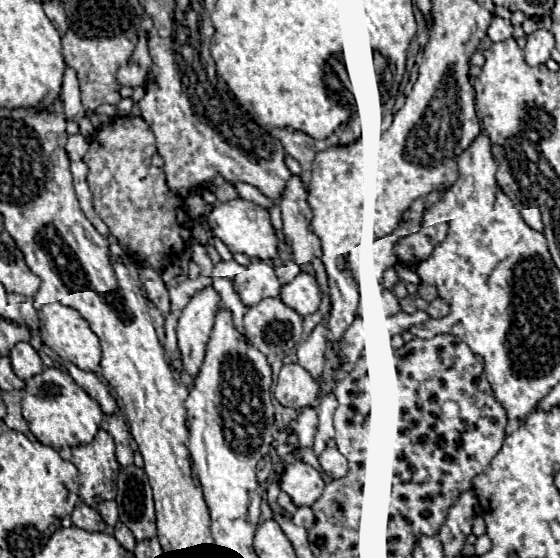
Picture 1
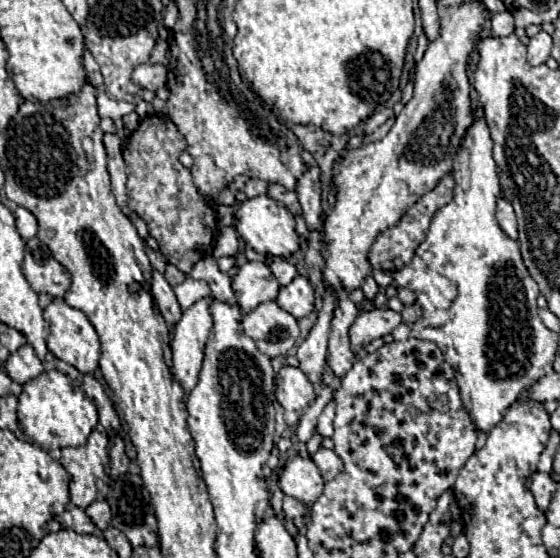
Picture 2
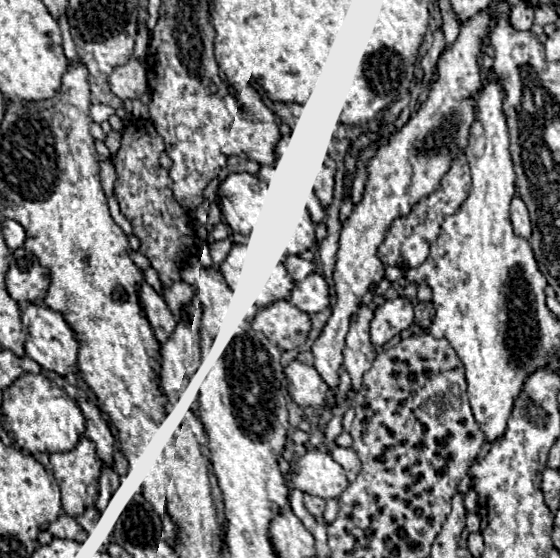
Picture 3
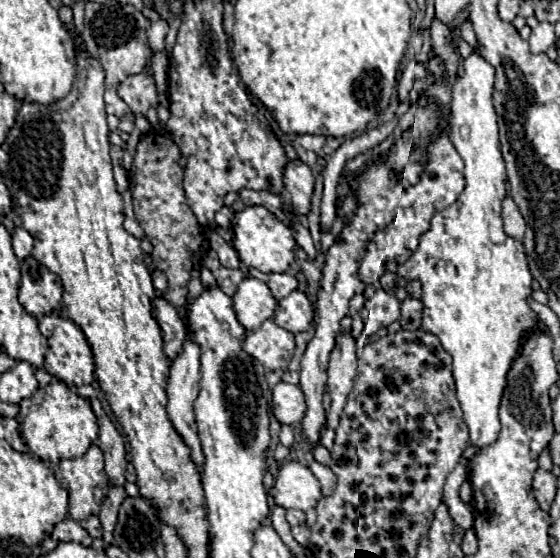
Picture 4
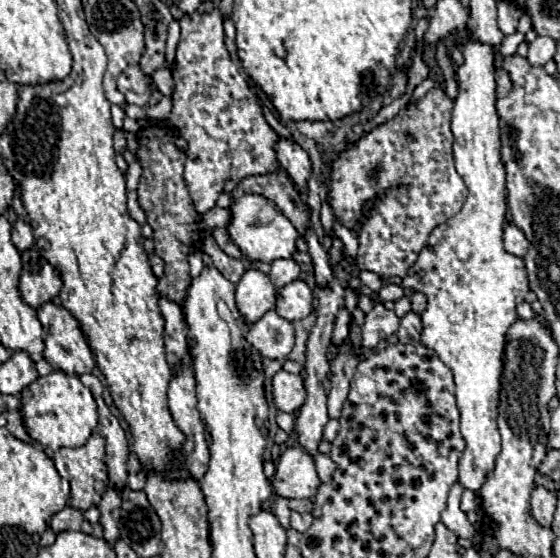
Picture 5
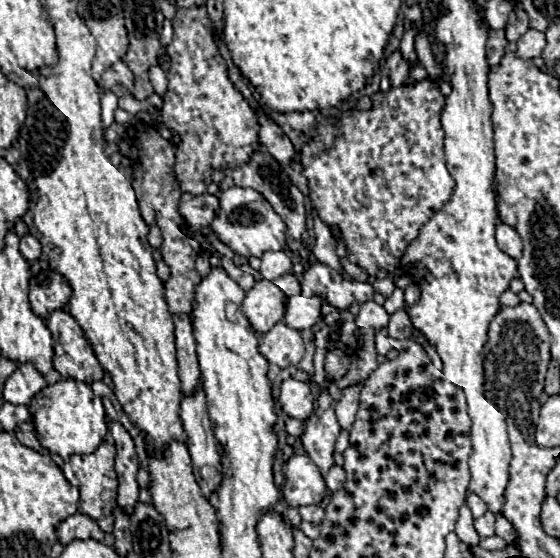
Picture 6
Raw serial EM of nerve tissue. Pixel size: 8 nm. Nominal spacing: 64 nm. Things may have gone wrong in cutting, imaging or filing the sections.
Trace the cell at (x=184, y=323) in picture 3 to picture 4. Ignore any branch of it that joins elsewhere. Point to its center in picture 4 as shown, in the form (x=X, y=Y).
(x=184, y=387)

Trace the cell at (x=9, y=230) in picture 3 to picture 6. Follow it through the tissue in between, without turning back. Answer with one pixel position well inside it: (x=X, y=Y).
(x=31, y=247)

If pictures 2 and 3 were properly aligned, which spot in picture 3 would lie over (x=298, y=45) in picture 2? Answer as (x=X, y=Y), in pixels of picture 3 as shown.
(x=285, y=25)

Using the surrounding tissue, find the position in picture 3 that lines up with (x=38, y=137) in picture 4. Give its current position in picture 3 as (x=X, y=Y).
(x=27, y=132)

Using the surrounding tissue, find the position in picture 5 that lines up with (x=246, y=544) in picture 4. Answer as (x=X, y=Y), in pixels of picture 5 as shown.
(x=247, y=532)

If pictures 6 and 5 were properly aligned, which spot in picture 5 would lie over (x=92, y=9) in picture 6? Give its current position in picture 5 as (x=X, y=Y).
(x=102, y=16)

